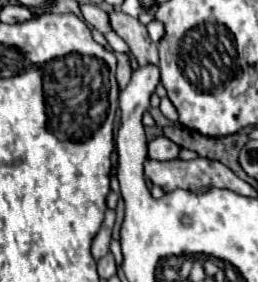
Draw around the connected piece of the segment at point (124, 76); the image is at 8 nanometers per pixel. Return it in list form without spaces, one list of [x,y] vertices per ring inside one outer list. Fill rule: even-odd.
[[[116,54],[118,58],[118,70],[116,70],[116,80],[118,80],[118,88],[124,90],[126,84],[130,82],[130,76],[132,76],[132,70],[130,70],[130,62],[128,62],[128,56],[126,54]]]

